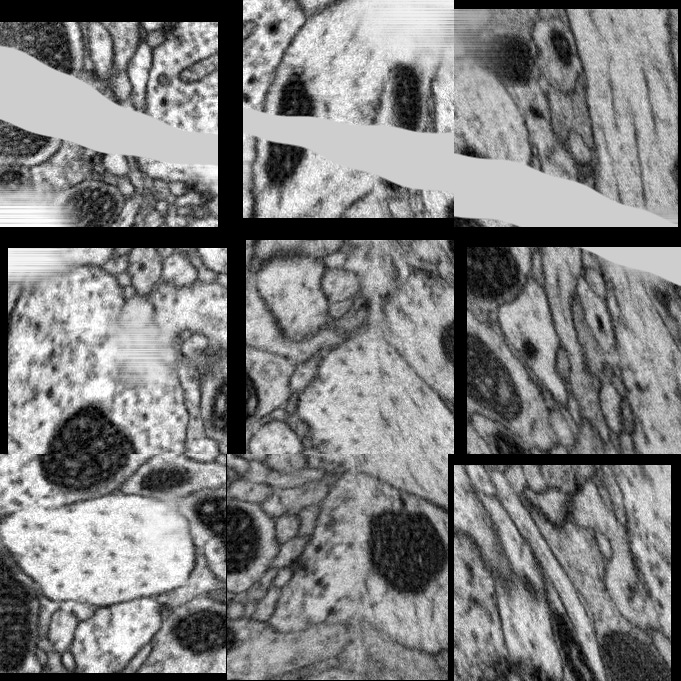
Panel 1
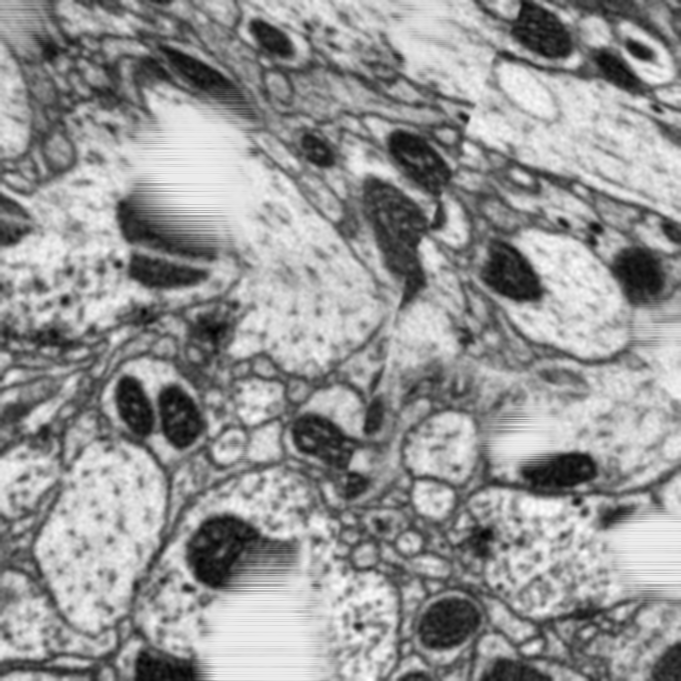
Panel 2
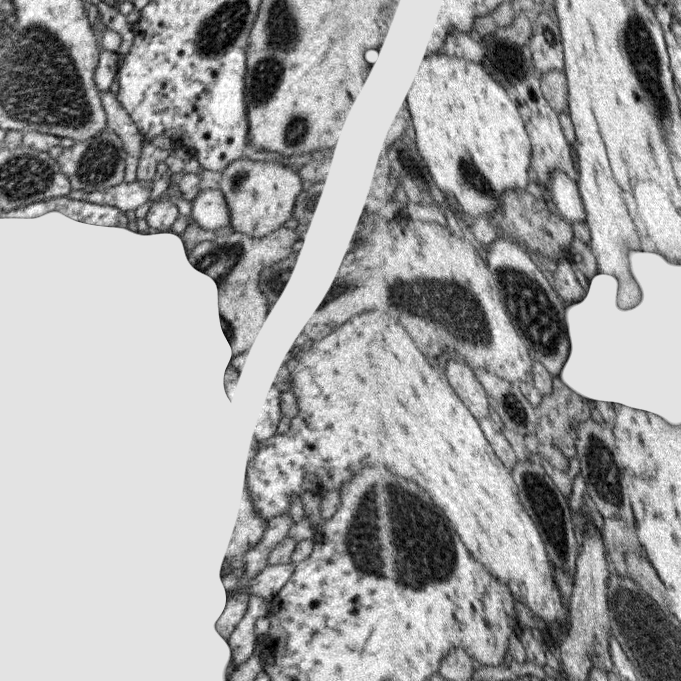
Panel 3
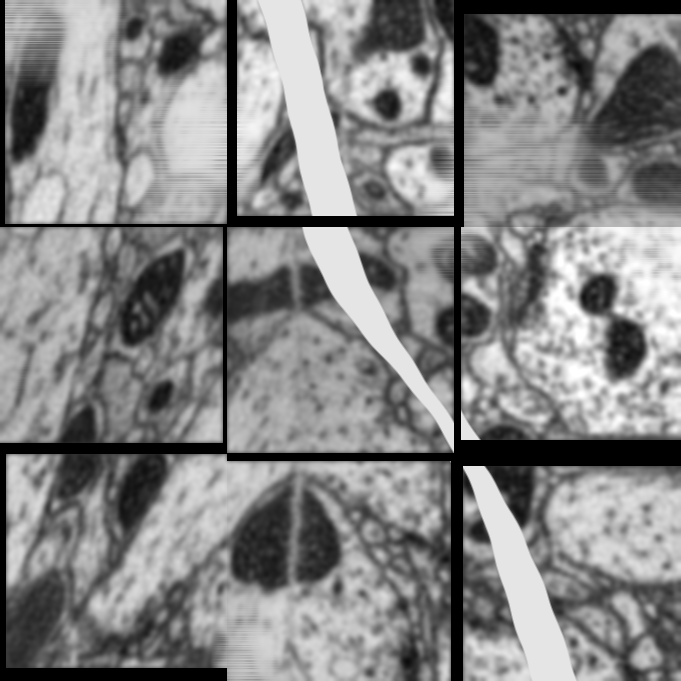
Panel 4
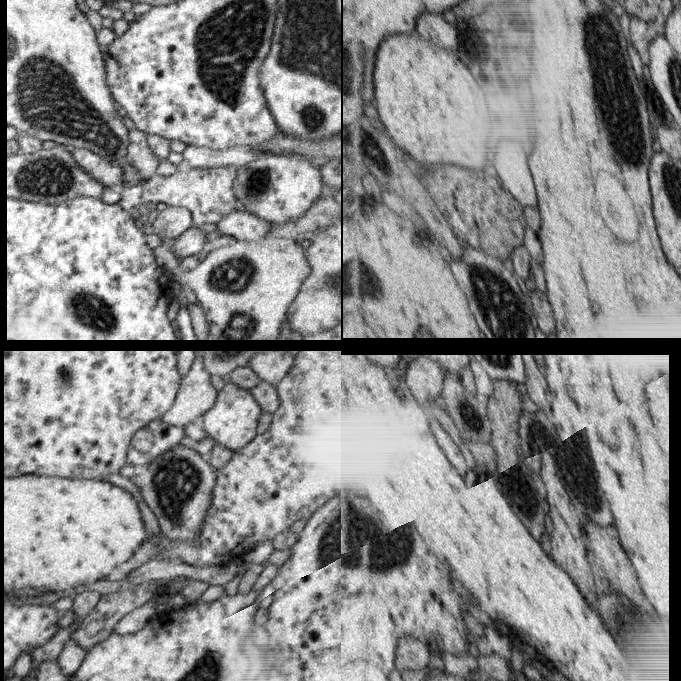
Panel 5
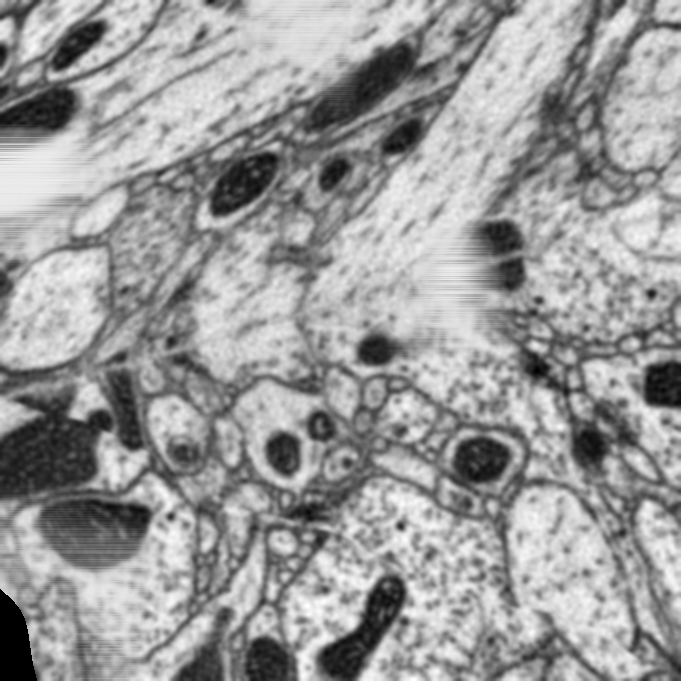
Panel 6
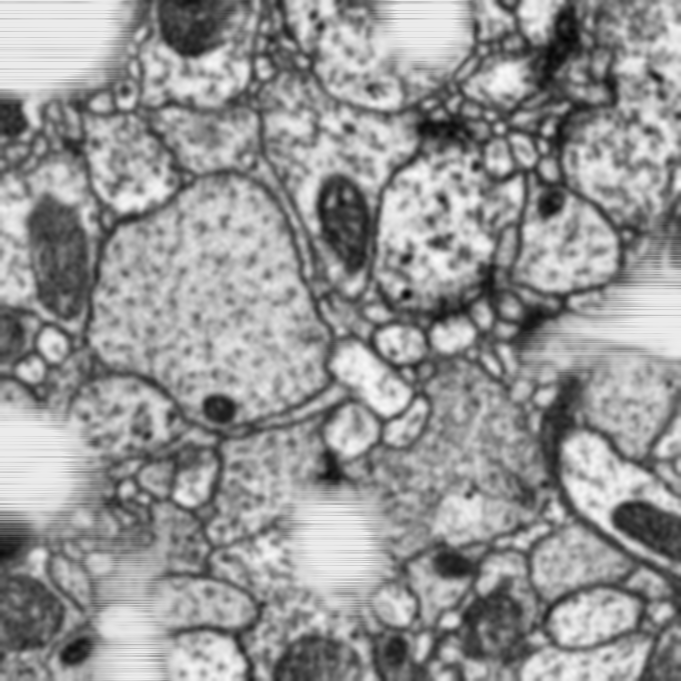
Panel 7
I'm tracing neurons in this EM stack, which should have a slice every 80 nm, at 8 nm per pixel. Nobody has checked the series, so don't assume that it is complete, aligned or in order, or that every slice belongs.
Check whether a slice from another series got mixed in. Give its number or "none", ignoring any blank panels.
7

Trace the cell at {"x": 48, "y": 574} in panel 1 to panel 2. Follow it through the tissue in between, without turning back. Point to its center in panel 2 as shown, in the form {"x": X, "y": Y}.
{"x": 103, "y": 528}

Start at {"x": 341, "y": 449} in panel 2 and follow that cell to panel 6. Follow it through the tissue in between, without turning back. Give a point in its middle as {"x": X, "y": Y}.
{"x": 289, "y": 433}

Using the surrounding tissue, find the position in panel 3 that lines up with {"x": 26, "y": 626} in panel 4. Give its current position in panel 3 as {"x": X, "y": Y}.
{"x": 649, "y": 636}

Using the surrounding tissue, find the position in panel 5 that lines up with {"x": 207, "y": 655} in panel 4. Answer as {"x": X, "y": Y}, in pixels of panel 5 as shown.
{"x": 457, "y": 668}

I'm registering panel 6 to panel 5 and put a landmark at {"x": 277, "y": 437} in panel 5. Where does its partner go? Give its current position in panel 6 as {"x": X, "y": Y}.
{"x": 415, "y": 365}

